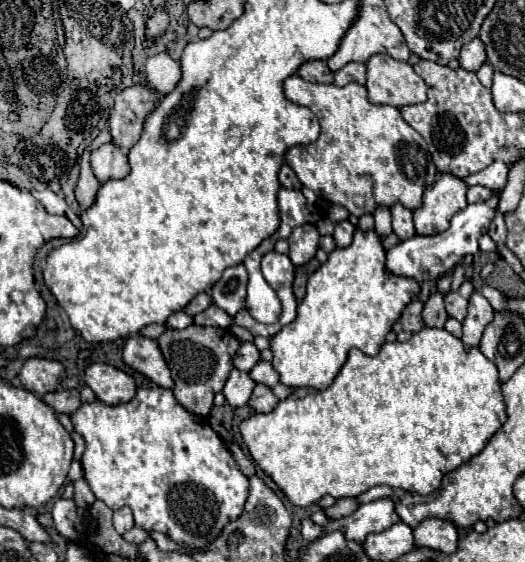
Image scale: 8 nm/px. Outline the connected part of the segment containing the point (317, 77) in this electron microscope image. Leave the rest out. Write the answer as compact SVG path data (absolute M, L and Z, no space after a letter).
M308 61L298 69L298 75L314 83L332 83L332 71L324 61Z

